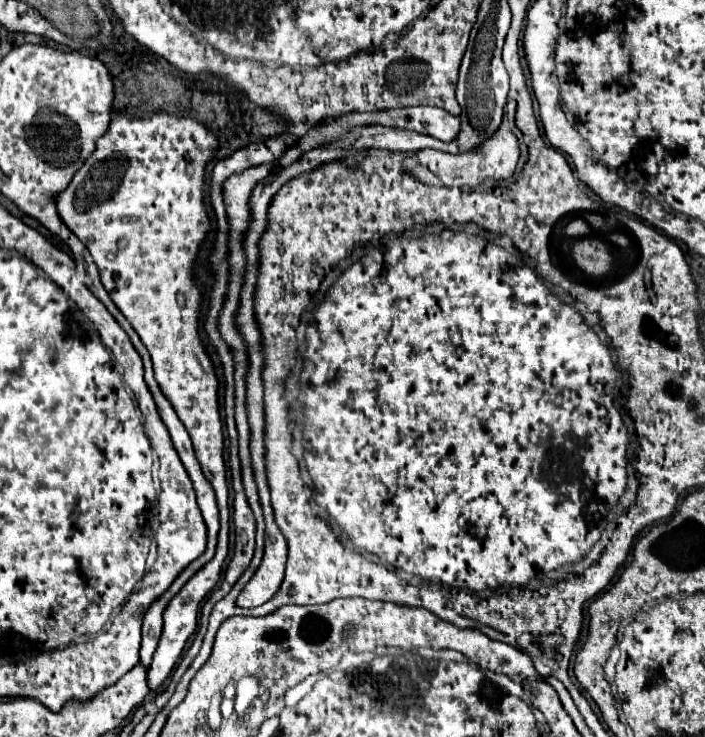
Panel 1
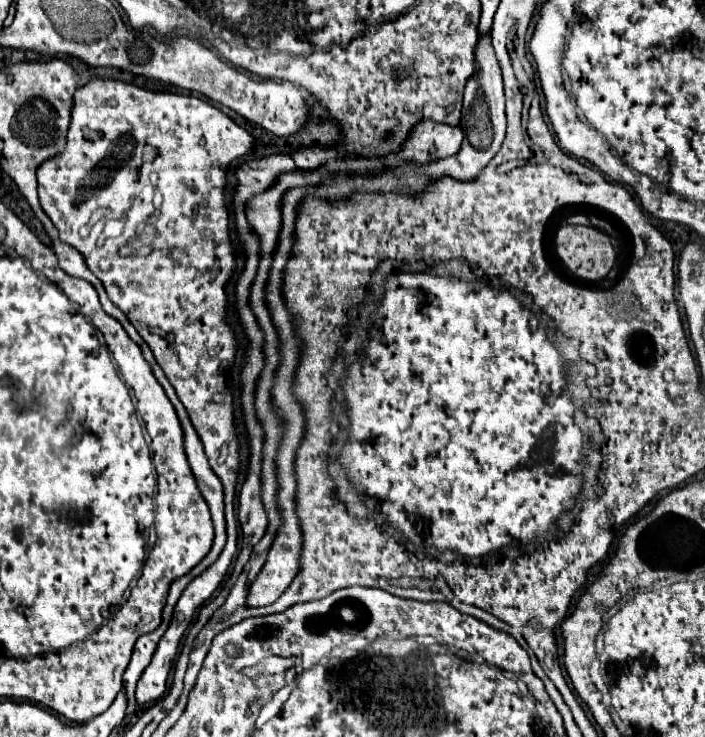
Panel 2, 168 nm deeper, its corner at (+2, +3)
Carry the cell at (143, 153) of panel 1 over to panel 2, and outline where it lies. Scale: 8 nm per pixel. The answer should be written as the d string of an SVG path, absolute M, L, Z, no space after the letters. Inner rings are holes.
M91 80L87 86L79 88L79 92L75 92L75 106L73 106L73 114L71 114L71 126L69 126L69 134L67 134L67 146L63 150L63 154L43 162L39 166L39 172L37 172L37 180L39 180L39 200L41 200L41 206L45 210L45 214L51 218L51 222L57 226L59 230L59 236L63 242L67 242L69 246L77 248L85 260L87 260L87 266L89 270L103 282L105 290L107 290L107 296L111 298L111 302L125 312L125 316L131 320L131 324L137 328L139 336L147 342L147 346L151 348L157 364L161 366L161 370L165 372L167 380L171 382L171 386L175 388L179 400L183 402L189 418L191 418L191 424L195 428L195 432L199 434L201 442L203 442L203 448L205 448L205 454L207 454L207 460L209 460L209 466L211 470L219 476L221 484L223 484L223 492L225 492L225 520L227 520L227 544L219 556L219 560L215 564L211 564L211 568L207 568L205 572L201 572L195 580L191 580L191 584L187 584L187 588L183 590L179 602L175 604L175 612L173 612L173 618L171 618L171 624L163 636L163 640L159 642L159 648L155 650L155 656L151 660L151 664L145 668L145 672L141 674L139 682L137 682L137 704L145 704L145 702L153 702L153 700L159 700L163 694L165 694L165 688L167 688L167 676L169 676L169 670L171 670L171 664L177 656L177 648L179 648L179 642L187 630L187 626L191 624L193 616L195 616L195 610L211 598L211 594L217 590L217 586L221 584L223 576L227 574L227 568L233 560L233 554L237 550L237 520L235 520L235 512L233 512L233 498L235 498L235 484L237 484L237 470L239 470L239 446L237 446L237 438L235 438L235 430L233 430L233 396L231 392L227 390L227 382L225 382L225 374L229 372L233 360L235 360L235 348L237 348L237 340L233 336L233 330L225 324L225 304L227 304L227 298L225 298L225 284L227 280L231 278L231 272L233 272L233 246L229 242L229 218L227 218L227 208L225 208L225 202L223 202L223 188L225 188L225 168L231 166L233 160L245 156L251 152L253 148L253 136L237 126L229 116L225 116L221 110L217 110L215 106L207 104L205 100L199 100L195 96L181 96L181 94L171 94L171 92L151 92L151 90L145 90L145 88L139 88L135 84L127 84L127 82L119 82L119 80ZM155 196L165 196L169 198L169 202L161 202L157 206L155 202ZM121 216L127 216L127 222L125 222L125 230L121 236L117 238L105 238L103 240L103 228L107 224L109 218L121 218ZM103 260L109 260L109 264L101 264Z

